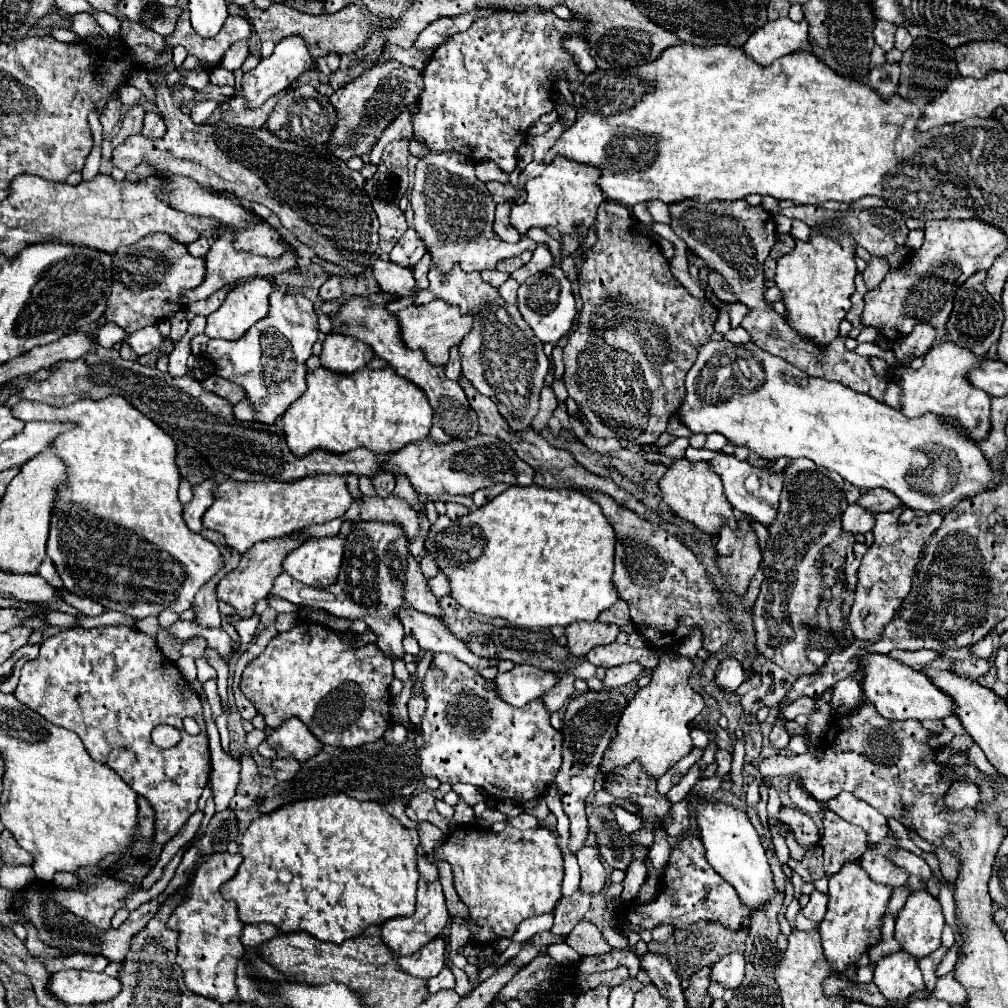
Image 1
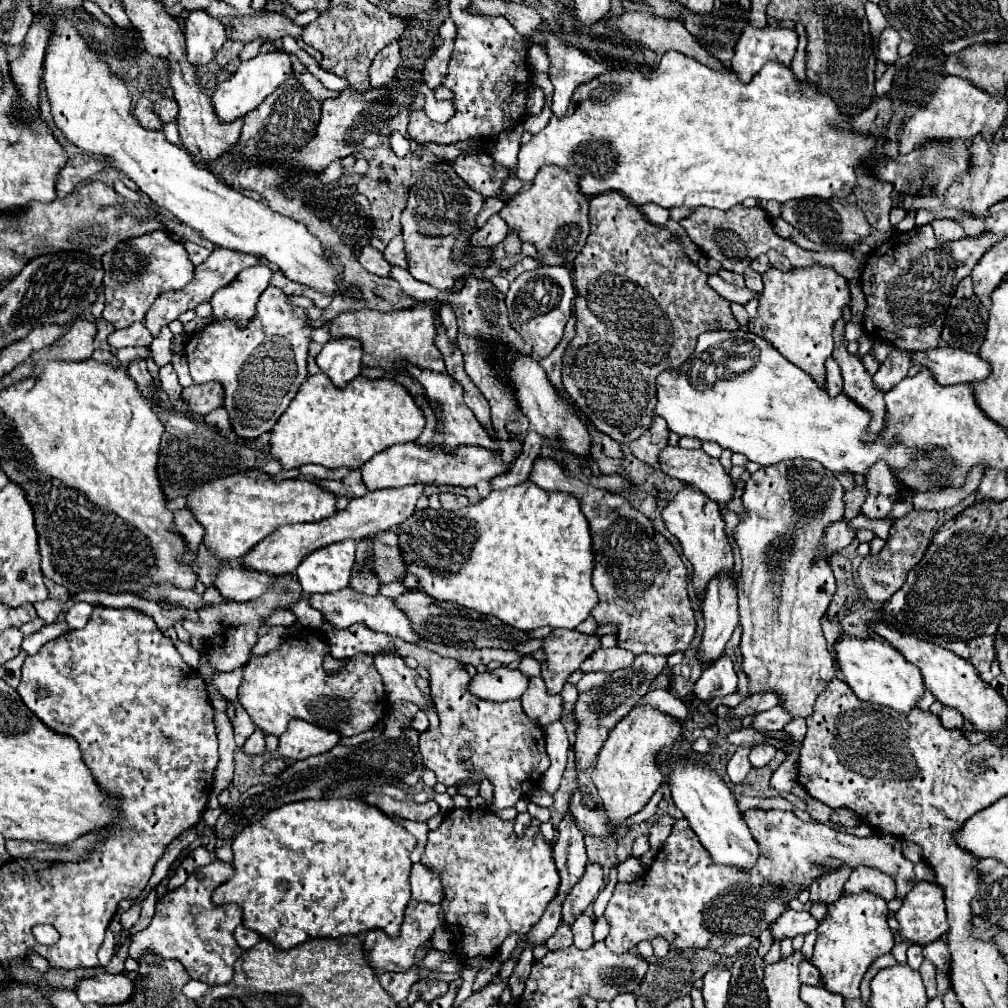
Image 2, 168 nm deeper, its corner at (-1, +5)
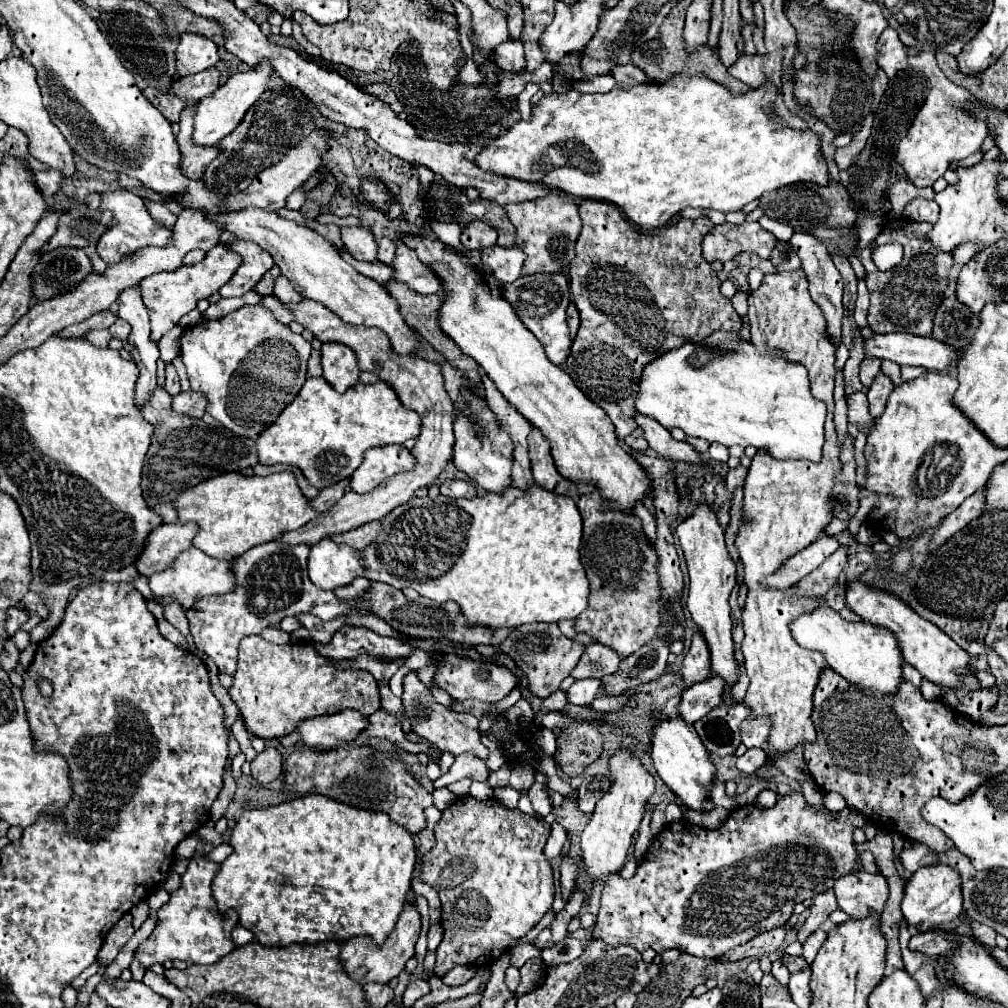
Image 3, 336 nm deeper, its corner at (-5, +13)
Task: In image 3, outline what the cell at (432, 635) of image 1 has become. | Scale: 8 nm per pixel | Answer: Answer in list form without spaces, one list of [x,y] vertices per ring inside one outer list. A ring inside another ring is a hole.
[[[270,541],[252,547],[244,555],[232,561],[232,573],[236,575],[236,587],[228,595],[210,595],[198,599],[190,609],[186,609],[188,627],[194,637],[194,645],[204,651],[220,671],[236,671],[236,649],[242,637],[258,635],[264,627],[278,627],[288,615],[310,613],[322,621],[330,621],[350,611],[360,611],[358,599],[338,601],[332,591],[320,591],[308,579],[306,559],[310,555],[308,545],[284,547],[280,541]]]

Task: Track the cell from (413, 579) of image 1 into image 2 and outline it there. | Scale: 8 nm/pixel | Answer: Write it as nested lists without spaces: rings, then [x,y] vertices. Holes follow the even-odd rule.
[[[398,527],[384,531],[376,537],[364,539],[358,543],[356,549],[356,561],[364,563],[368,553],[376,555],[374,571],[380,577],[382,583],[392,583],[392,581],[402,581],[406,575],[404,559],[400,555],[400,543],[398,543]]]

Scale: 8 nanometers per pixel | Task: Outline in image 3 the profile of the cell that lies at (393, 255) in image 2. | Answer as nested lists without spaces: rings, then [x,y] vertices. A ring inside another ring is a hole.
[[[380,239],[378,241],[378,261],[384,263],[384,265],[390,265],[392,259],[394,259],[394,253],[396,253],[396,243],[392,239]]]

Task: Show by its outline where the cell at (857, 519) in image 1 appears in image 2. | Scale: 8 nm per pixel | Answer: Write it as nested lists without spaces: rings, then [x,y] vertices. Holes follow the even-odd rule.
[[[842,519],[832,523],[832,527],[828,527],[824,531],[824,543],[826,543],[826,553],[834,553],[840,551],[844,547],[848,547],[852,543],[852,539],[856,537],[856,529],[850,527],[850,521]]]

